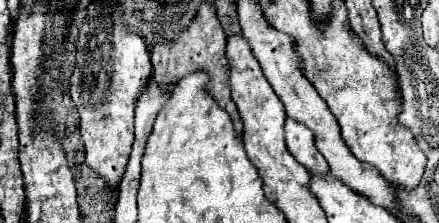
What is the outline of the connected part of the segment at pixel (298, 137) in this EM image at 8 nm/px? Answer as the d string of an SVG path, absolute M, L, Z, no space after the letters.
M286 119L286 145L290 153L302 163L308 171L328 171L328 163L322 153L316 149L314 133L296 119Z

